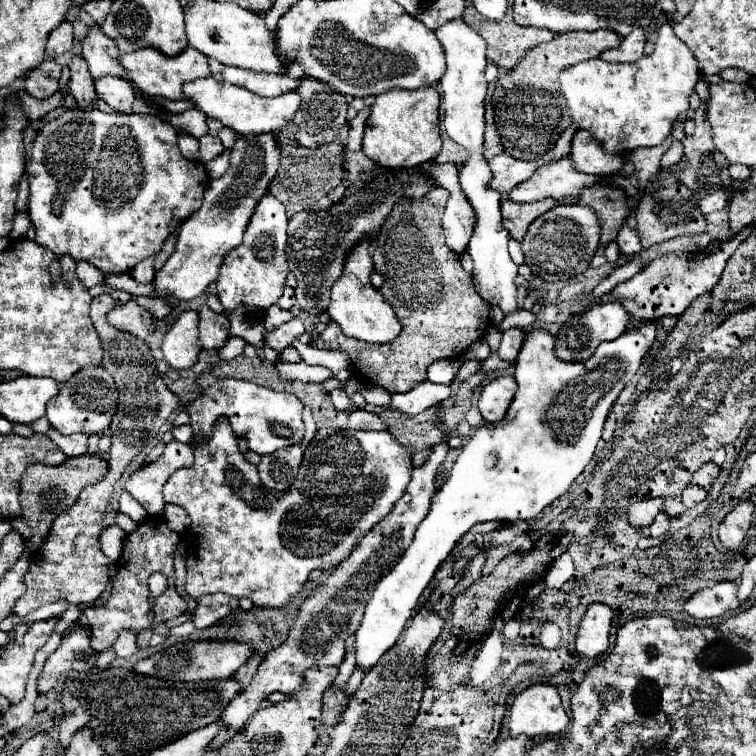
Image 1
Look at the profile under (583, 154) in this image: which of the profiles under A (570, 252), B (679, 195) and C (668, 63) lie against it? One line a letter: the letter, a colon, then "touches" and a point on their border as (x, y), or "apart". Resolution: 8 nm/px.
A: apart
B: apart
C: touches (598, 143)

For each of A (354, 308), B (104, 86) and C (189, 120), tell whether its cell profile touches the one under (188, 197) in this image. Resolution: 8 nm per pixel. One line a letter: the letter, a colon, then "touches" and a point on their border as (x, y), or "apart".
A: apart
B: touches (123, 113)
C: touches (167, 121)

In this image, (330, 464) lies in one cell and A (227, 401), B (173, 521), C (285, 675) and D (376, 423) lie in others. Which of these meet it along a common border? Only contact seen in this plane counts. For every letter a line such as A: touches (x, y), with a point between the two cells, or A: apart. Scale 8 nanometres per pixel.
A: touches (213, 426)
B: touches (184, 510)
C: touches (378, 521)
D: touches (366, 430)

